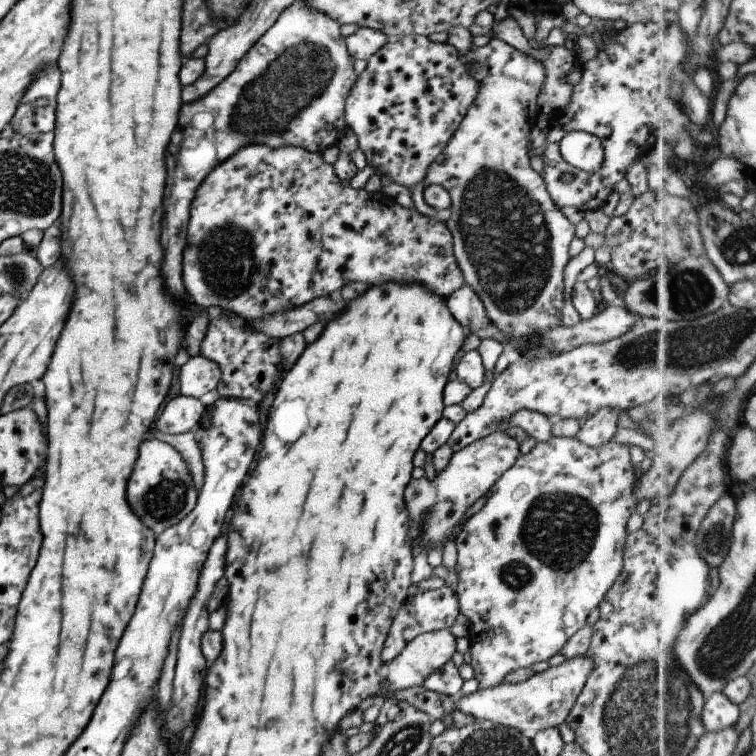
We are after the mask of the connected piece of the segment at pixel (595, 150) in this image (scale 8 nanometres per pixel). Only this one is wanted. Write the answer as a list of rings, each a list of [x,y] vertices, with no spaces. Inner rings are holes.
[[[584,130],[568,132],[560,140],[559,151],[567,163],[592,174],[600,171],[605,162],[603,142]]]

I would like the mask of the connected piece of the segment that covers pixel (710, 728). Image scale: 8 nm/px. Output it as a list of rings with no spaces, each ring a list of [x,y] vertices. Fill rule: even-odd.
[[[724,692],[714,694],[707,700],[705,708],[705,732],[720,732],[739,724],[741,705],[732,702]]]

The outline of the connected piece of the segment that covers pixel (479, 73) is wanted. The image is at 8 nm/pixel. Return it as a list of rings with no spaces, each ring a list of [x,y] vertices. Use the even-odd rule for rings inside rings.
[[[491,38],[488,44],[483,47],[476,47],[472,52],[465,54],[465,64],[470,66],[470,73],[474,80],[478,82],[478,96],[476,100],[468,107],[464,120],[458,126],[458,130],[454,132],[454,136],[450,138],[450,142],[446,144],[446,148],[438,154],[438,158],[428,166],[426,170],[426,178],[424,183],[440,184],[444,186],[450,193],[451,198],[451,216],[445,222],[448,230],[453,236],[453,250],[460,270],[463,272],[465,283],[478,294],[480,300],[484,304],[489,320],[514,340],[524,340],[528,342],[532,336],[544,336],[550,328],[558,328],[562,323],[562,306],[564,305],[564,268],[570,262],[569,246],[575,236],[575,226],[566,219],[566,216],[560,211],[561,208],[556,206],[556,202],[550,198],[550,194],[546,190],[546,182],[544,177],[540,176],[536,170],[530,167],[530,144],[531,144],[531,128],[535,121],[540,117],[541,109],[538,104],[538,95],[540,94],[542,84],[546,80],[546,72],[544,72],[543,62],[534,60],[532,56],[512,48],[500,38]]]

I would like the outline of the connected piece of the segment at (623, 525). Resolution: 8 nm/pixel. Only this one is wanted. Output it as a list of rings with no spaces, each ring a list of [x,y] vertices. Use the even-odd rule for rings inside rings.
[[[577,436],[550,437],[550,440],[546,440],[546,442],[537,443],[528,454],[518,457],[516,462],[494,482],[494,486],[485,494],[484,507],[463,524],[460,534],[454,538],[457,562],[453,569],[456,570],[459,578],[455,593],[459,600],[460,612],[469,620],[471,665],[475,678],[479,682],[479,688],[498,686],[498,684],[502,684],[504,677],[513,670],[518,670],[520,667],[531,667],[542,661],[546,662],[561,652],[572,635],[586,625],[586,618],[590,612],[599,606],[602,598],[614,586],[623,567],[623,552],[628,538],[627,534],[642,510],[637,504],[638,498],[634,494],[634,486],[639,475],[634,466],[637,453],[632,446],[620,444],[614,440],[592,447],[582,444]]]

